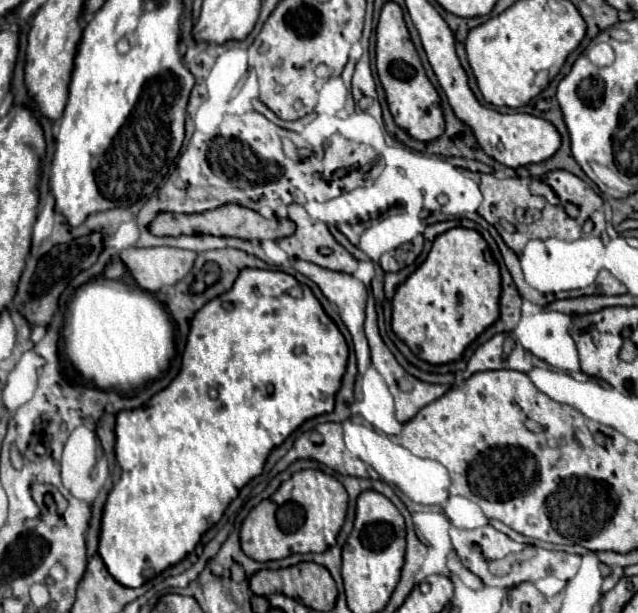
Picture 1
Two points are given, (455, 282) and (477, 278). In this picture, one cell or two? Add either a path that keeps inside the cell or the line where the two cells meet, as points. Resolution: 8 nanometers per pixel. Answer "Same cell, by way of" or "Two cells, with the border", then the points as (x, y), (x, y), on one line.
Same cell, by way of (466, 282)

